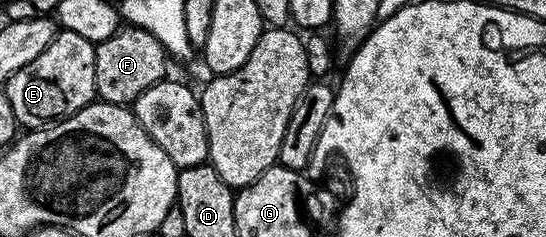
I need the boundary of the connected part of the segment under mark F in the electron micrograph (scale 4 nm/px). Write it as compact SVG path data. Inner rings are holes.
M124 25L113 35L96 44L96 93L105 103L130 105L150 85L165 78L169 56L150 32Z

